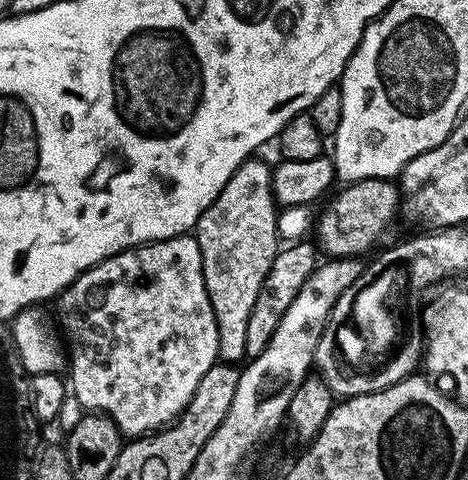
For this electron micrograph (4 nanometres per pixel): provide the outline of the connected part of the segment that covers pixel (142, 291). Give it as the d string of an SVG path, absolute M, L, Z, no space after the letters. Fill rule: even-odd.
M192 234L177 235L173 239L161 239L157 243L143 243L139 247L131 247L96 263L87 269L70 287L65 288L55 300L55 319L67 348L67 379L71 384L71 393L79 399L84 410L89 413L106 415L121 430L122 436L140 437L151 435L174 423L189 407L195 389L199 389L199 381L211 370L219 359L219 329L215 325L215 313L211 309L211 297L207 297L207 285L203 281L203 257L199 253L199 245Z

